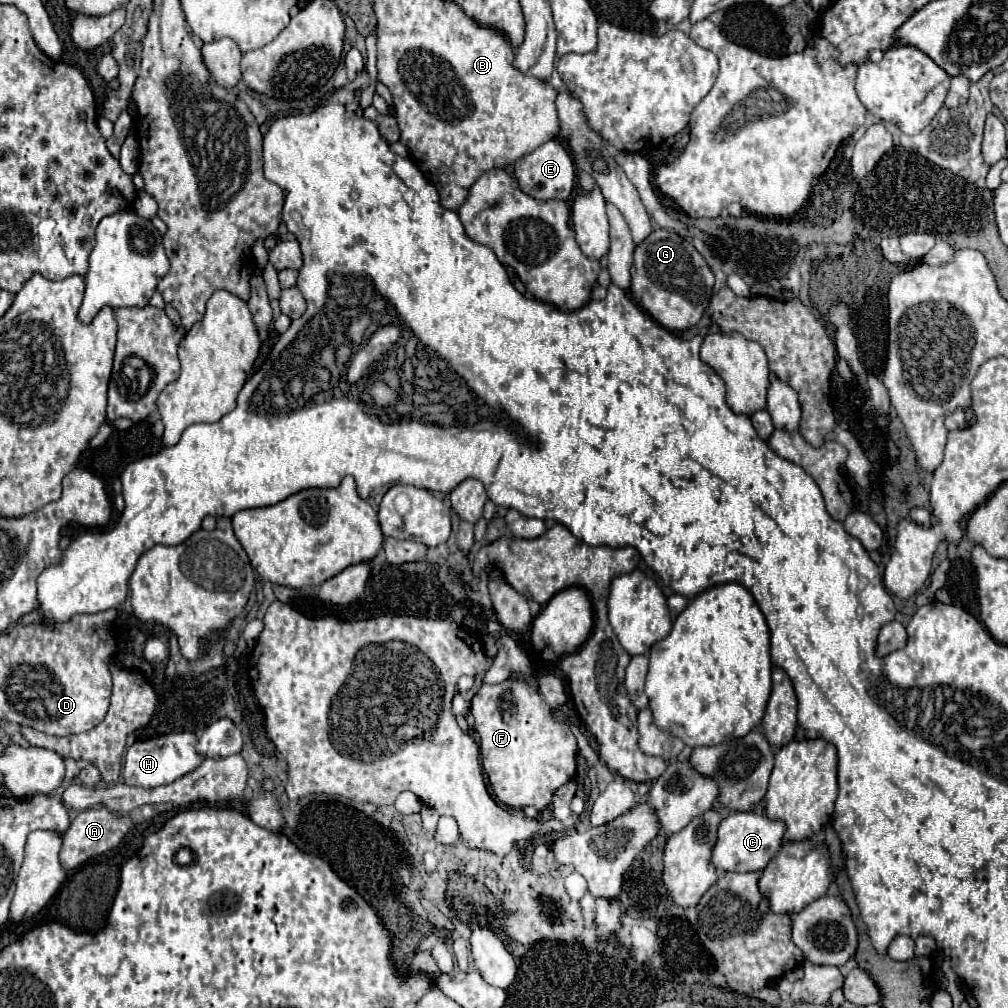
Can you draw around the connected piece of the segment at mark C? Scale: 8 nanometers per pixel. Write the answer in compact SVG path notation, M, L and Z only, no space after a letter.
M753 811L731 813L719 825L719 841L713 849L713 863L719 871L763 871L769 861L777 855L783 845L785 821L769 819L767 815L757 815Z

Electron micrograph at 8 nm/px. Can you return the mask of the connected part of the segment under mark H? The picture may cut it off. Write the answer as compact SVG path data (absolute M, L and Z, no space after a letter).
M169 733L151 741L139 741L135 743L123 763L123 777L127 785L137 787L157 787L177 781L179 777L191 773L203 759L195 753L195 741L197 737L193 733Z

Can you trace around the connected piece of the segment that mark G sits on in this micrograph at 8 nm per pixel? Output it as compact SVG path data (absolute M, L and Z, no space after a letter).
M655 229L635 247L631 293L635 301L665 329L685 331L701 319L713 293L713 273L691 241L667 229Z

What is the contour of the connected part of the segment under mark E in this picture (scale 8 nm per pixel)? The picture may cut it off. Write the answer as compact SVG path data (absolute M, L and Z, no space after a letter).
M551 139L547 143L543 143L541 147L537 147L533 153L523 155L521 159L515 161L513 165L513 173L519 181L519 187L541 201L547 199L569 199L569 195L575 188L576 167L571 159L571 155L567 153L565 145L559 139Z

